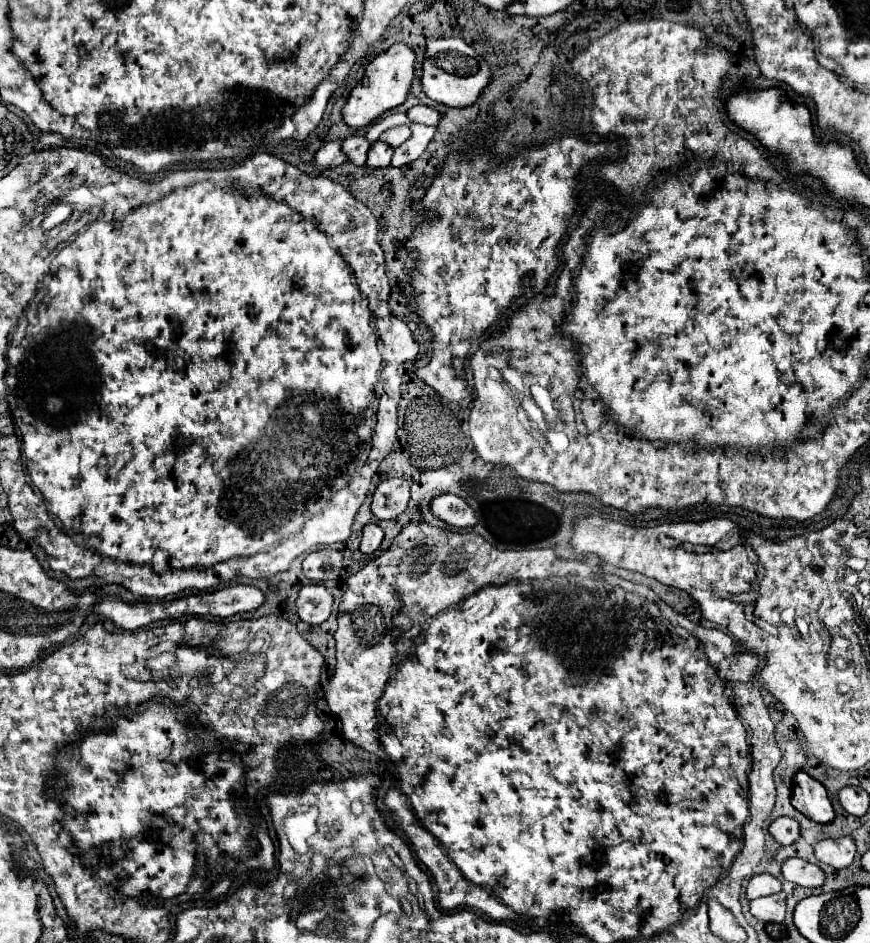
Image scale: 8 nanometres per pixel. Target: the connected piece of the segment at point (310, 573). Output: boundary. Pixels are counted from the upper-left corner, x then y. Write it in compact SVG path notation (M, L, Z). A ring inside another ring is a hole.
M334 549L312 551L304 559L302 567L304 567L304 575L314 583L338 579L342 575L342 553Z

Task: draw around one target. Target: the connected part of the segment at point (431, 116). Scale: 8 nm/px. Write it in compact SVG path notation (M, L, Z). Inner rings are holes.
M416 105L406 115L412 123L422 123L422 125L438 125L438 121L440 121L440 113L426 105Z

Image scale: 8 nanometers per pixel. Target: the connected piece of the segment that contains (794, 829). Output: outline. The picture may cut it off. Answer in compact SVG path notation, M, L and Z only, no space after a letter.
M778 817L776 821L770 823L768 831L780 845L792 845L800 837L800 825L790 817Z

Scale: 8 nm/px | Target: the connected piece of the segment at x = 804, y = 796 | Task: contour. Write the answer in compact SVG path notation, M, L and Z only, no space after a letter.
M800 771L792 783L792 805L808 819L816 823L830 823L834 819L834 809L828 793L820 781Z

